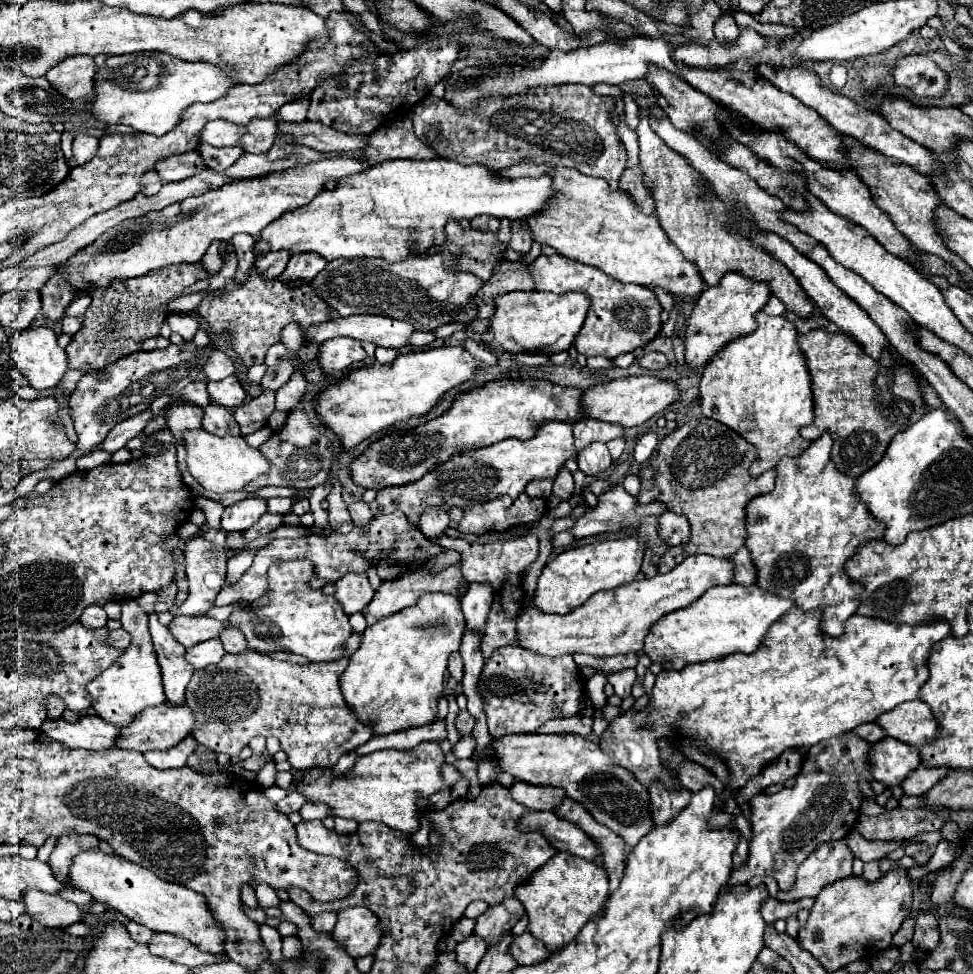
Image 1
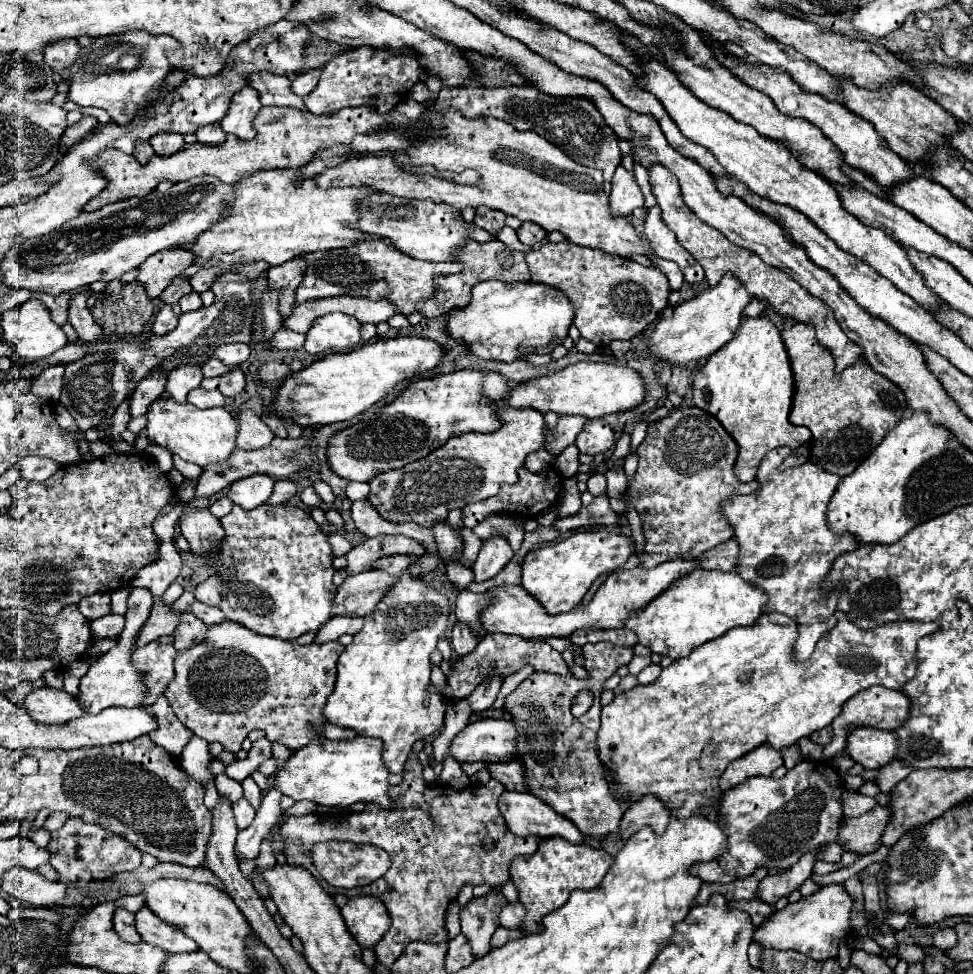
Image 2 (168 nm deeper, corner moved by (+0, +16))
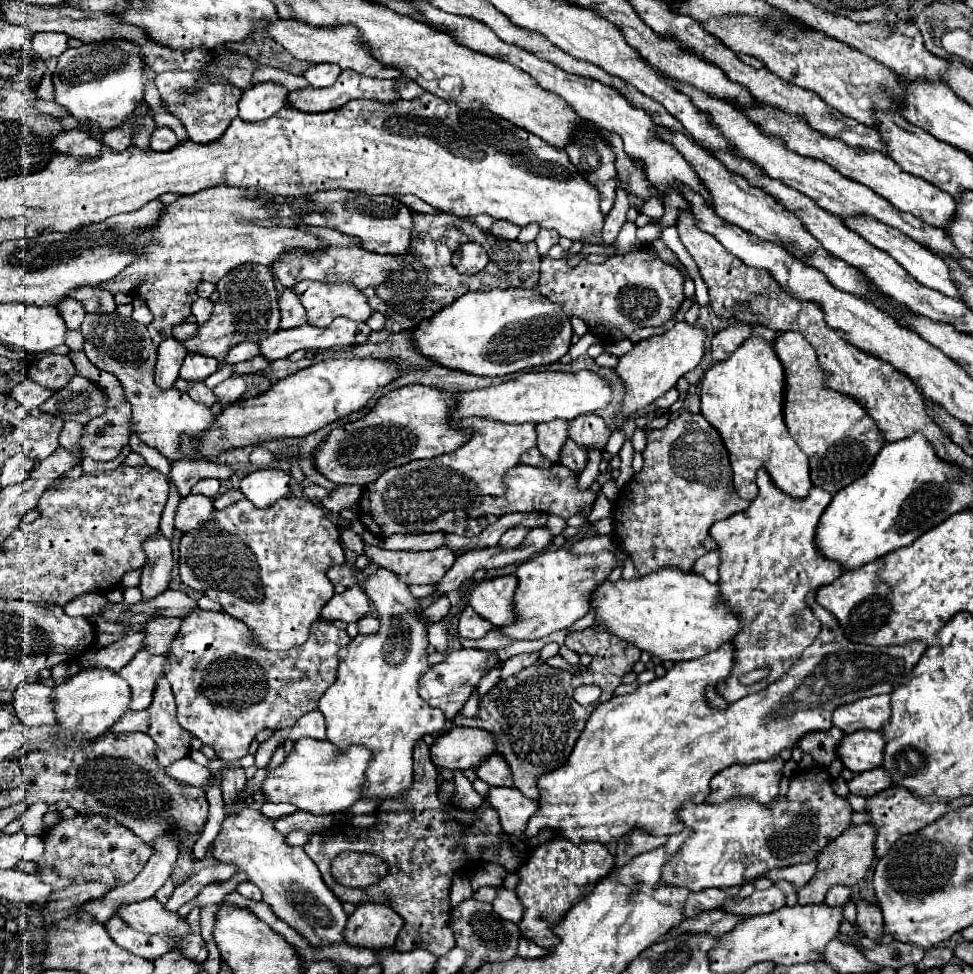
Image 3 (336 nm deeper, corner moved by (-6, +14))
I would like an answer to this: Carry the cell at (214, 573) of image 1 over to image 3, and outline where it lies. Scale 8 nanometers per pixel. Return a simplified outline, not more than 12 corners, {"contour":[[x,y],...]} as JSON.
{"contour":[[202,494],[180,500],[174,526],[192,532],[208,522],[214,506]]}

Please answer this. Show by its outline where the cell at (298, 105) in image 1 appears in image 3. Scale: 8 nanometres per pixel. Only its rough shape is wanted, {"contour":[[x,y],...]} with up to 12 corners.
{"contour":[[314,64],[304,72],[312,88],[326,88],[342,70],[334,64]]}

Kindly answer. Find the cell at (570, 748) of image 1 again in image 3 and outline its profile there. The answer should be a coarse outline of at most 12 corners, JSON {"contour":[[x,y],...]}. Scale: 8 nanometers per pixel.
{"contour":[[482,728],[444,732],[432,762],[450,770],[480,766],[494,754]]}

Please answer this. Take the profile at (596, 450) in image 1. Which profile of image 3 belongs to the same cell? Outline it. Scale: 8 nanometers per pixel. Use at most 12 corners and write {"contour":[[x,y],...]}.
{"contour":[[596,414],[570,422],[570,438],[602,450],[612,430]]}

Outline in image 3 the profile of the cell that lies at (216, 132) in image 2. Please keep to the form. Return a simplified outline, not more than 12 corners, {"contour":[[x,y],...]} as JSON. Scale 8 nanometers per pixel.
{"contour":[[174,72],[170,112],[192,142],[220,138],[238,116],[242,90],[206,82],[196,72]]}

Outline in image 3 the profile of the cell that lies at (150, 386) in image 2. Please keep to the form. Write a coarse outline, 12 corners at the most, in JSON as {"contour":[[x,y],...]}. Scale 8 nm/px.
{"contour":[[166,338],[158,346],[154,382],[168,390],[178,380],[186,350]]}

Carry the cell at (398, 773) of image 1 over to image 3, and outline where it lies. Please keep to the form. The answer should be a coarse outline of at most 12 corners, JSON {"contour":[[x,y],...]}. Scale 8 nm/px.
{"contour":[[300,738],[262,792],[312,814],[364,794],[372,754]]}

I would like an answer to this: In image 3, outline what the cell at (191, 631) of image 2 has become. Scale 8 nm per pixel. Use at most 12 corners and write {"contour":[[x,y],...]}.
{"contour":[[158,616],[146,624],[144,646],[166,654],[182,618]]}

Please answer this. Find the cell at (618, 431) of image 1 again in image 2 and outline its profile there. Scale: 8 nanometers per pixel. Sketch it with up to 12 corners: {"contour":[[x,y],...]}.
{"contour":[[560,416],[546,426],[544,448],[556,458],[574,444],[586,420]]}

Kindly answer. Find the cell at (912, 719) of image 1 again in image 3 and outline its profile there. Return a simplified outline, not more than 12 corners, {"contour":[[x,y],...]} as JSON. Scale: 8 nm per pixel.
{"contour":[[890,694],[840,706],[832,724],[844,734],[882,732],[890,718]]}

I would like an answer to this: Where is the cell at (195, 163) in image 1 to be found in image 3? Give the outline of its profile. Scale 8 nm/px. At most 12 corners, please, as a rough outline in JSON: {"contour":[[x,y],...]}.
{"contour":[[156,128],[150,148],[172,150],[178,138],[170,128]]}

